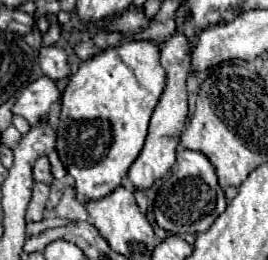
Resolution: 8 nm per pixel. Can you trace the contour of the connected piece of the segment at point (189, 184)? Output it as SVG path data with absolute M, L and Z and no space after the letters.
M179 150L171 178L159 188L159 194L155 198L153 212L157 224L171 234L199 234L215 222L215 218L225 210L225 206L227 200L209 158L195 150Z

